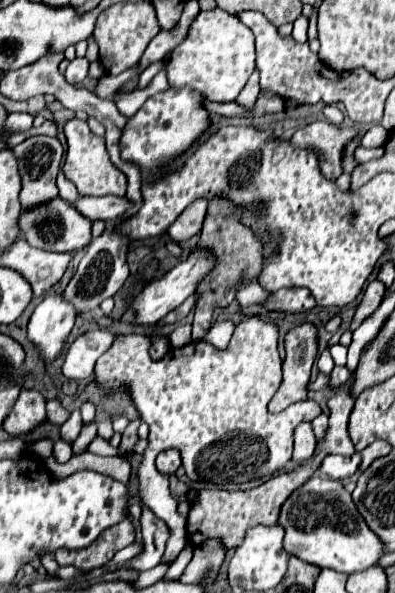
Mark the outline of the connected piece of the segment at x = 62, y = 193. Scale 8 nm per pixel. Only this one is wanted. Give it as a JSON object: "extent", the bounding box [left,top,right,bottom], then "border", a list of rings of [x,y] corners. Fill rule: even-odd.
{"extent":[57,171,79,201],"border":[[[59,171],[59,175],[57,175],[57,189],[59,189],[59,197],[61,199],[65,199],[65,201],[75,201],[77,197],[79,197],[79,193],[77,193],[77,189],[75,189],[75,185],[71,185],[71,181],[67,181],[65,179],[65,175]]]}

